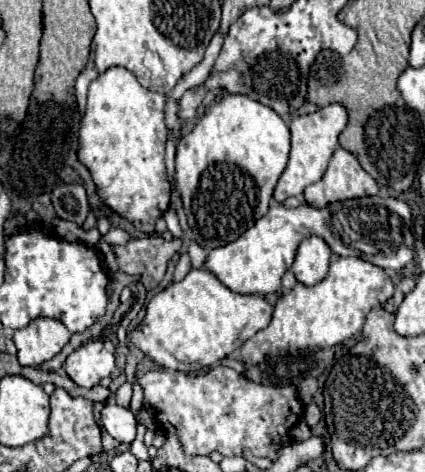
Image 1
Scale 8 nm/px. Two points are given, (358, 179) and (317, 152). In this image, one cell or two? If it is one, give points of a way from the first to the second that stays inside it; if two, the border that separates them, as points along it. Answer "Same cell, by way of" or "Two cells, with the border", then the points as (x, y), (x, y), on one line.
Two cells, with the border (302, 199), (304, 190), (322, 179), (322, 176), (324, 176), (328, 169), (332, 154), (339, 147)

